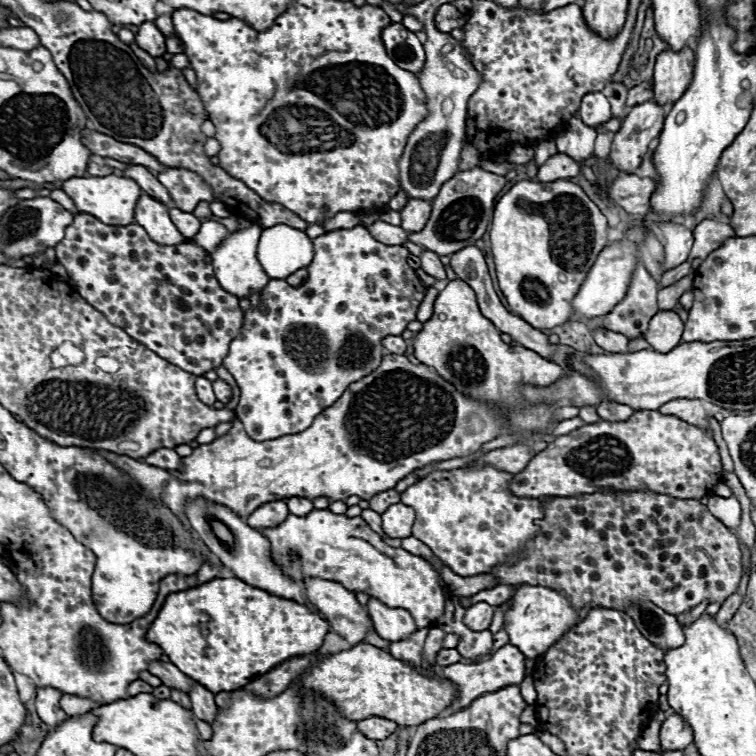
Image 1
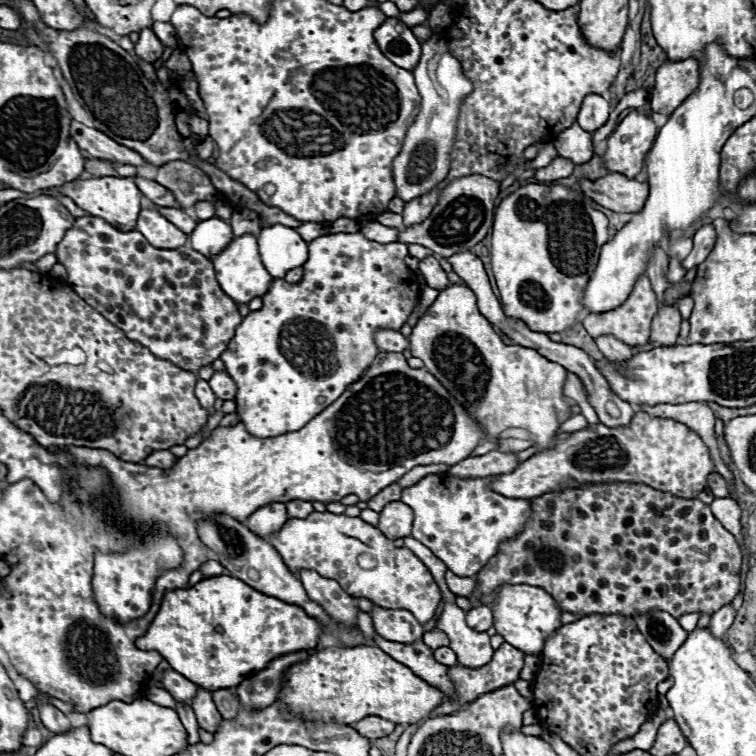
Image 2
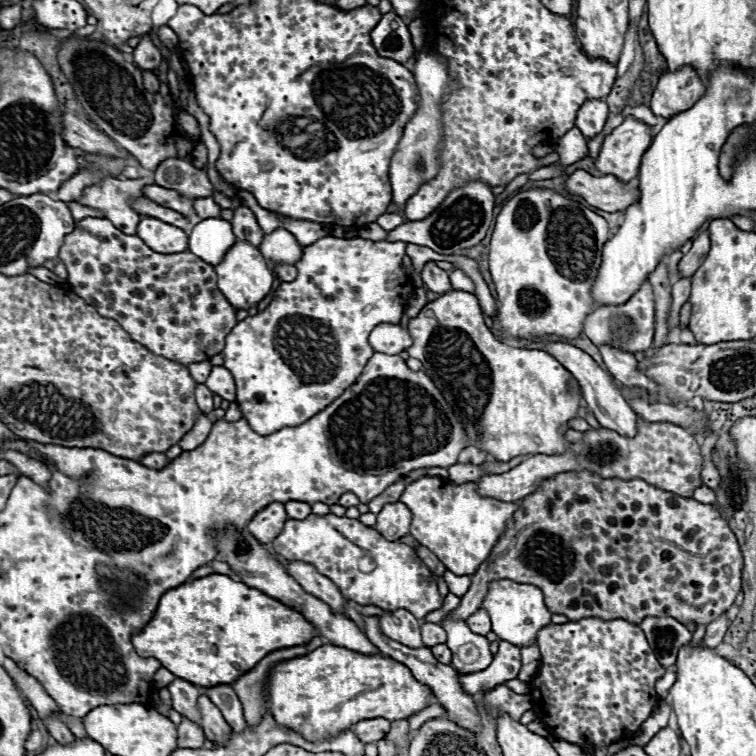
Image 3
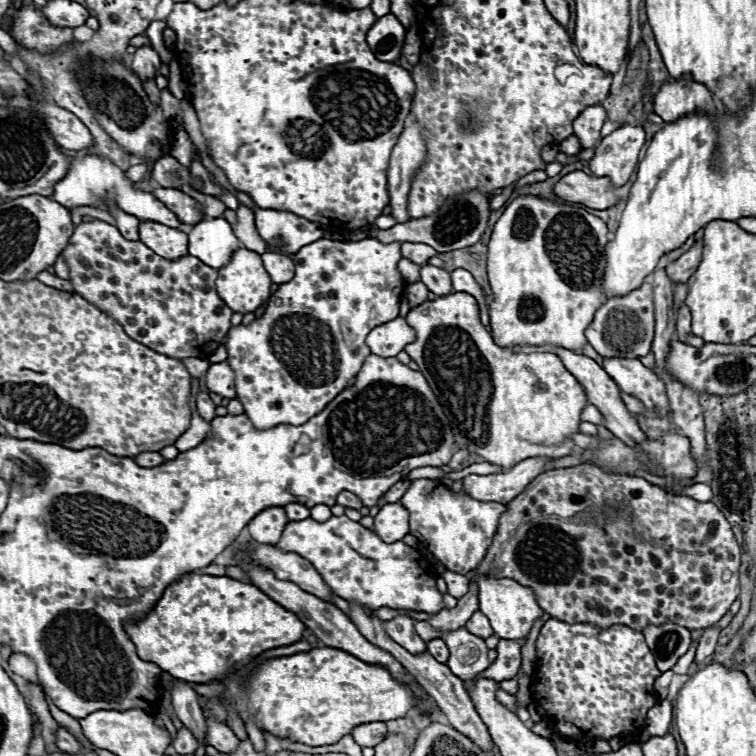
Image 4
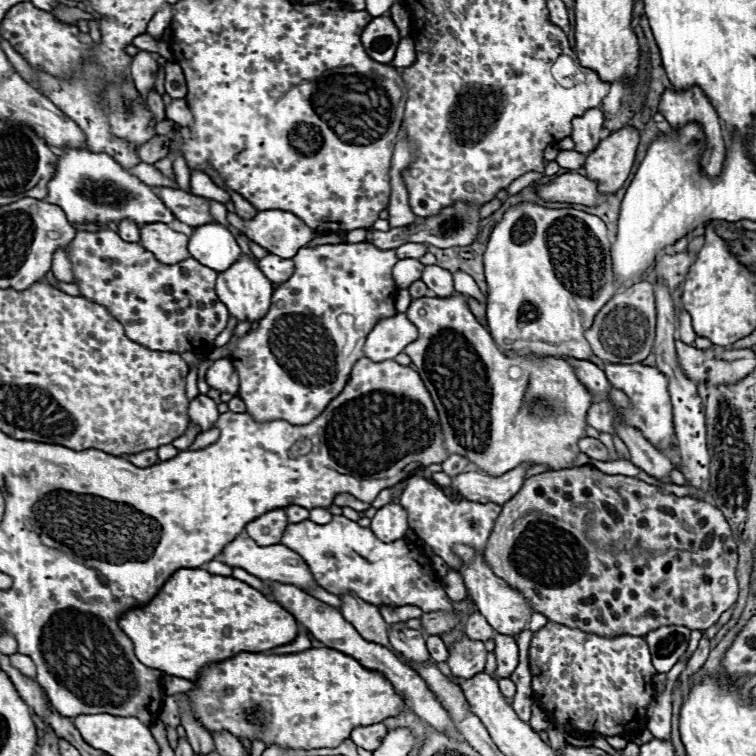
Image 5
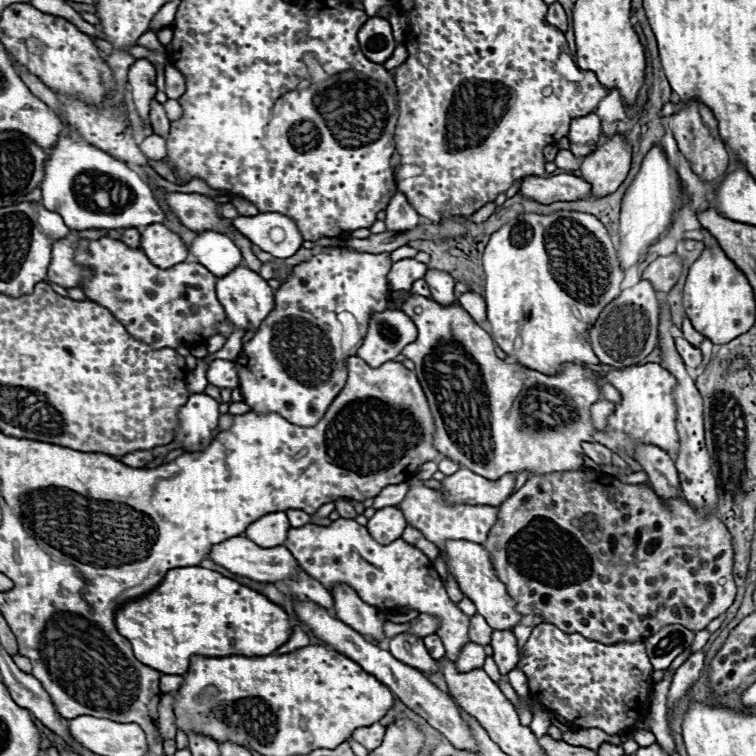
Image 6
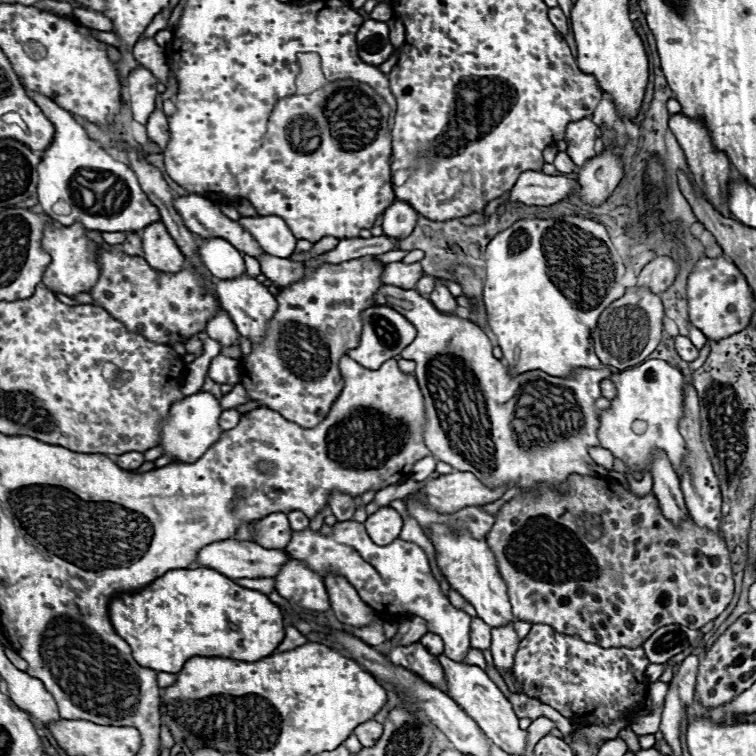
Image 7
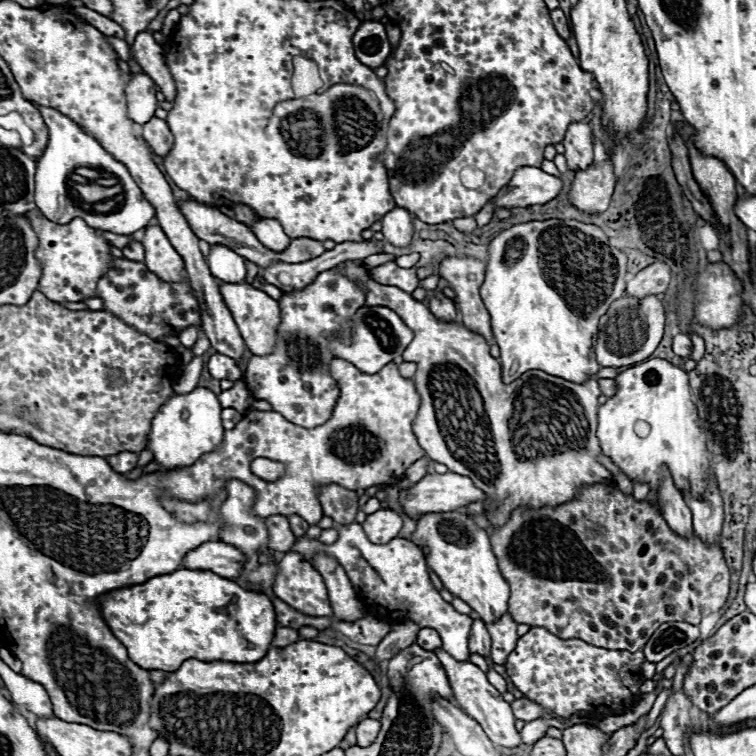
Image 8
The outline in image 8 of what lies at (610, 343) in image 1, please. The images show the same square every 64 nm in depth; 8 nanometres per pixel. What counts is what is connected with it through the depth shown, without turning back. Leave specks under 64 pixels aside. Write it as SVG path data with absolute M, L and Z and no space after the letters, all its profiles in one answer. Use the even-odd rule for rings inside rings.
M652 358L652 360L646 360L642 364L636 364L624 372L620 372L616 378L616 386L618 386L618 392L608 398L608 402L604 406L598 408L598 438L600 438L600 446L602 446L602 452L606 456L612 458L612 462L616 466L620 466L620 470L634 482L648 482L650 484L650 494L648 494L648 500L658 506L658 500L656 500L656 490L658 490L658 484L660 484L660 466L666 464L672 478L674 478L674 484L686 492L690 490L692 496L700 498L704 488L706 488L706 476L710 472L710 452L706 448L706 434L704 434L704 428L700 424L700 418L698 418L698 412L696 412L696 406L692 404L690 400L690 386L688 386L688 374L680 368L676 368L674 364L670 364L668 360L662 360L662 358ZM638 420L646 420L650 424L650 436L646 438L640 438L634 434L634 424Z

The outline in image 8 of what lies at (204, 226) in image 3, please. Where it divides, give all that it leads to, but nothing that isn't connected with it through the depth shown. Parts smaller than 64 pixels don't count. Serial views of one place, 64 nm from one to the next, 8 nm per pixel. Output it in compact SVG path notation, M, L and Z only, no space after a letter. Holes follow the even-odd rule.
M212 244L210 254L206 256L206 262L208 262L212 276L220 278L222 282L238 284L238 282L244 282L244 278L246 278L244 258L238 256L236 252L232 252L224 244Z

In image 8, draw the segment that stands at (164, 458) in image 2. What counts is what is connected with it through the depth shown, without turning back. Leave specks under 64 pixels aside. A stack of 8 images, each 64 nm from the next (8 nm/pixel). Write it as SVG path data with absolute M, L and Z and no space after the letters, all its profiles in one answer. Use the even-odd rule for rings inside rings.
M120 452L116 456L108 456L108 464L116 470L116 472L128 472L132 468L136 468L138 464L138 454L136 452Z

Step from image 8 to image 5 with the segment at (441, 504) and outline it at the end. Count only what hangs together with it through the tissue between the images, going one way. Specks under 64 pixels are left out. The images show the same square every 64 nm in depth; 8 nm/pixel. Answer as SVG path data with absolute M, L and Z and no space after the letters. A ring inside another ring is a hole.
M520 464L520 468L514 468L512 472L506 472L504 476L488 476L480 472L462 472L452 480L452 488L464 498L472 502L494 502L504 504L516 492L522 488L526 480L526 470L530 470L532 464Z

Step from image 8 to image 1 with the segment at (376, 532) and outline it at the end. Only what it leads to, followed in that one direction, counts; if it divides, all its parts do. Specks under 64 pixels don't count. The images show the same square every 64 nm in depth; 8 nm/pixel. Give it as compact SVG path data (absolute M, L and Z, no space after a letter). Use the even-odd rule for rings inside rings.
M402 502L392 504L382 514L382 530L390 538L408 538L412 534L412 524L414 524L414 510Z

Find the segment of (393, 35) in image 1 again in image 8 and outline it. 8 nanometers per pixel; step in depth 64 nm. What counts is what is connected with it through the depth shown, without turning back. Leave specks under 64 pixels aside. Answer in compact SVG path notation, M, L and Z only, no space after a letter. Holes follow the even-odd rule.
M362 22L352 42L354 42L356 58L370 68L382 66L392 52L392 46L388 42L386 28L382 22Z

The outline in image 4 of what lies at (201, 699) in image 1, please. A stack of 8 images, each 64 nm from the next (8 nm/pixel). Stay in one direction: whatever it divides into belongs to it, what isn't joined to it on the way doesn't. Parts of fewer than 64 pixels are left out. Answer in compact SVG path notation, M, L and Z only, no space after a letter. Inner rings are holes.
M208 714L206 724L208 724L208 744L210 746L214 746L218 752L234 752L236 750L238 738L234 736L234 732L230 730L228 724L220 722L216 718L216 714Z

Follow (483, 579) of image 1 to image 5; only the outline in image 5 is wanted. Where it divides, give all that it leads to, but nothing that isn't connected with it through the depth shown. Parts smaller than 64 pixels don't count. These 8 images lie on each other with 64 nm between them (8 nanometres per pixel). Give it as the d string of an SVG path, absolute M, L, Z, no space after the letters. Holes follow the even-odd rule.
M450 570L446 576L442 578L442 585L448 598L454 602L460 602L466 598L466 588L460 574L454 570Z

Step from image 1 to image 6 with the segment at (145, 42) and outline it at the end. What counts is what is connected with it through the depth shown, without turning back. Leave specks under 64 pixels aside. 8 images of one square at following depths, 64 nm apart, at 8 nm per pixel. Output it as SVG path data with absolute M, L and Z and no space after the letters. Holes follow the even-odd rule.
M136 60L130 66L128 72L128 82L132 86L132 96L138 114L142 116L144 122L148 122L148 112L150 112L150 100L156 94L156 68L150 60Z

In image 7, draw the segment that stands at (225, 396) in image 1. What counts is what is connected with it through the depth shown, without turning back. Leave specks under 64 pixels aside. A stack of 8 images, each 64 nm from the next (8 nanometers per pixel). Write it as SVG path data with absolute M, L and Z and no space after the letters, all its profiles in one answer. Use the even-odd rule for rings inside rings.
M216 356L216 358L210 362L208 378L214 380L216 384L230 384L230 386L238 384L238 382L240 382L238 360L224 358L224 356Z

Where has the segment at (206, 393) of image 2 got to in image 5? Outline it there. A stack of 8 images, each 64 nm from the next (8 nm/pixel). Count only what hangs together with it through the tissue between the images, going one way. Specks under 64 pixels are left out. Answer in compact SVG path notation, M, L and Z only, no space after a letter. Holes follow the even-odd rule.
M198 394L192 402L190 402L190 408L188 408L188 416L190 416L190 422L198 424L202 430L208 430L212 428L212 424L218 420L220 412L218 412L218 404L208 398L206 394Z

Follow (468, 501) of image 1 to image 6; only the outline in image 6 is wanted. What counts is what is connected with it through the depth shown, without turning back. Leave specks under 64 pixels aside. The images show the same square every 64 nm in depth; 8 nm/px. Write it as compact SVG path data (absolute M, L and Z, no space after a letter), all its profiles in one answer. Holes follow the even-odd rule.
M412 478L410 490L406 498L400 502L400 510L404 512L410 526L418 528L426 540L438 546L438 550L444 550L444 544L448 540L472 540L476 544L484 544L492 524L496 522L498 508L496 506L476 506L476 504L448 504L440 492L434 488L424 486L422 480Z

